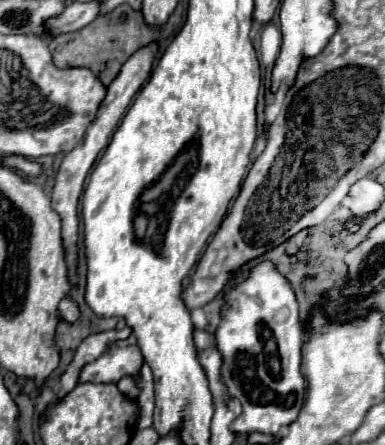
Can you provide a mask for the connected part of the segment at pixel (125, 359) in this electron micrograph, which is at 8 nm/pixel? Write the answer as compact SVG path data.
M136 344L124 348L116 346L106 354L102 354L98 360L84 366L80 382L118 384L126 376L138 380L142 366L144 366L144 356Z

